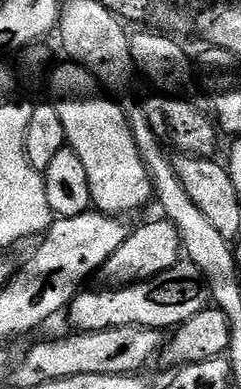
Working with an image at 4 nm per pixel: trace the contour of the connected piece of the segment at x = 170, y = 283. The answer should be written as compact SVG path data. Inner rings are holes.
M182 261L145 283L131 283L127 287L114 286L113 291L82 290L67 308L67 316L78 332L115 329L125 325L176 329L195 313L210 306L209 282L199 268L191 262Z

